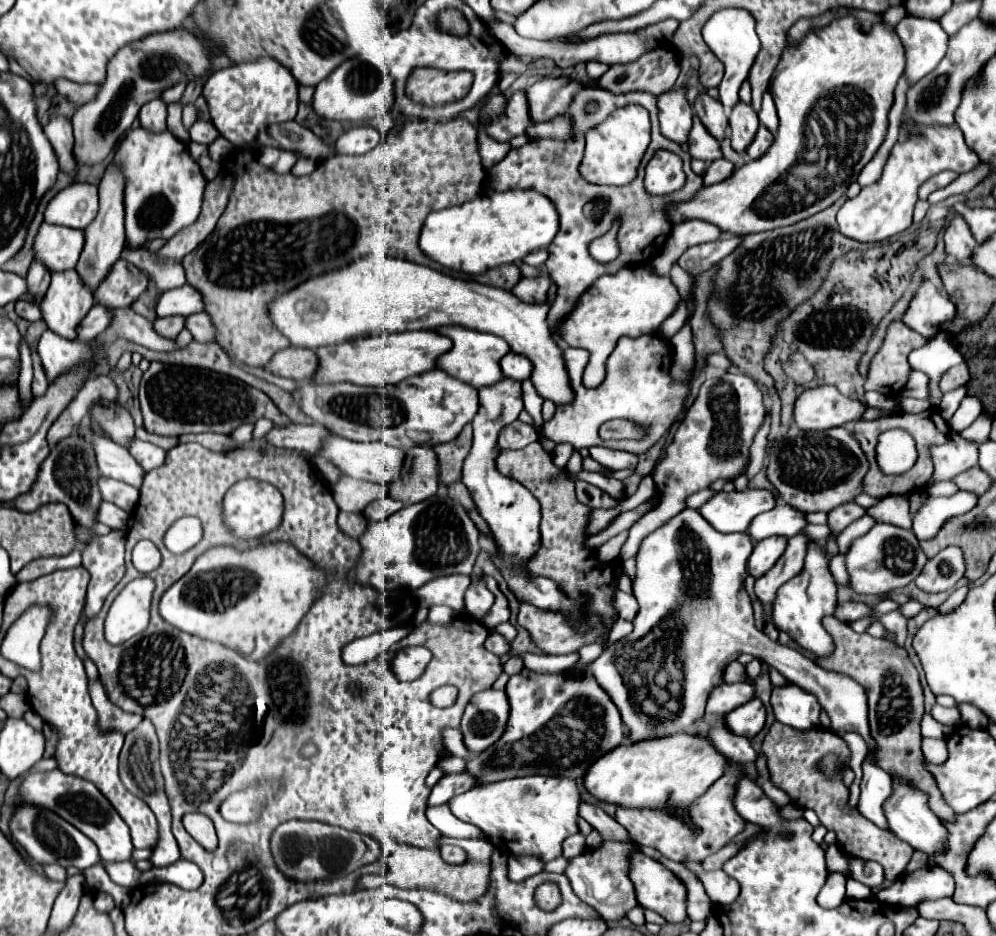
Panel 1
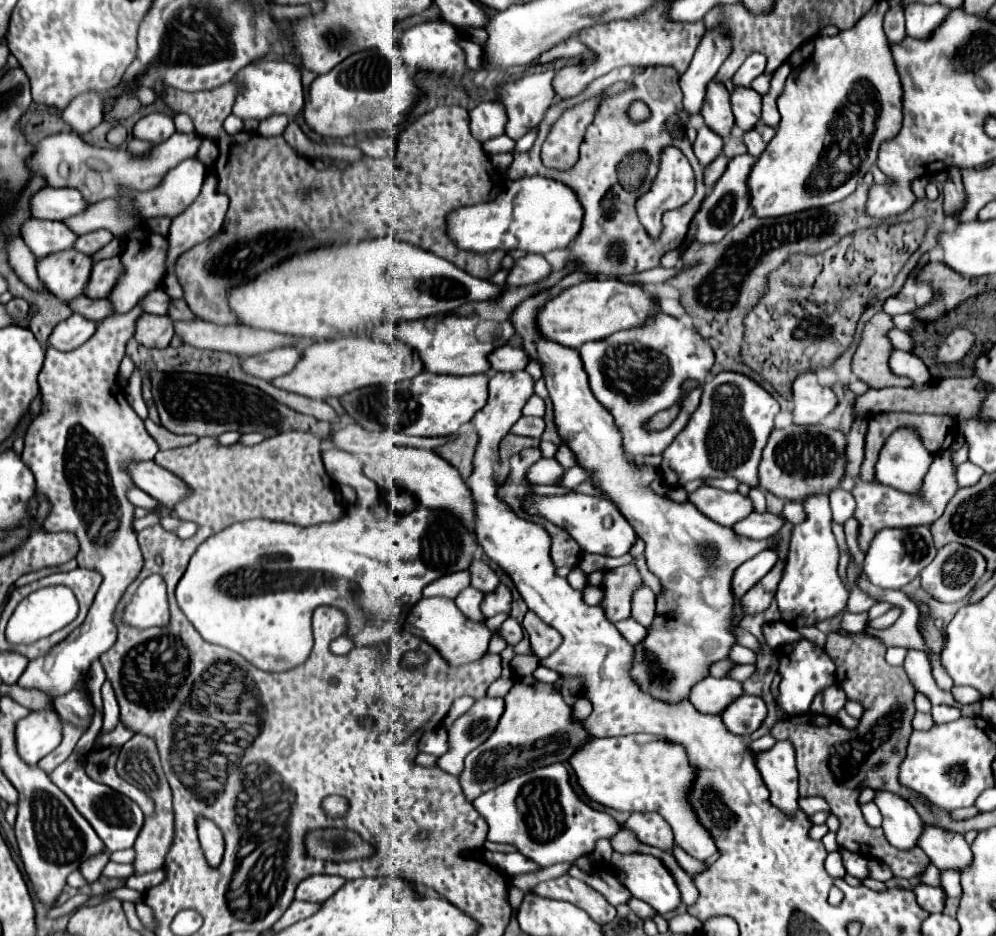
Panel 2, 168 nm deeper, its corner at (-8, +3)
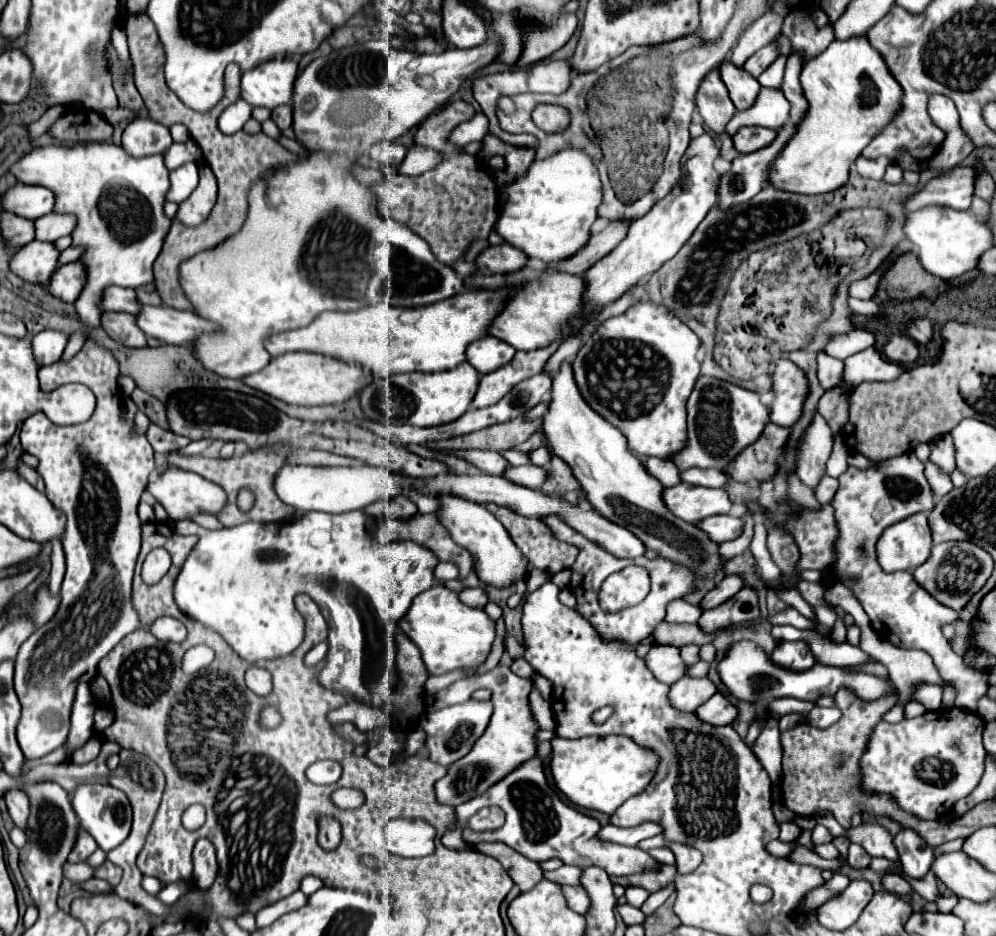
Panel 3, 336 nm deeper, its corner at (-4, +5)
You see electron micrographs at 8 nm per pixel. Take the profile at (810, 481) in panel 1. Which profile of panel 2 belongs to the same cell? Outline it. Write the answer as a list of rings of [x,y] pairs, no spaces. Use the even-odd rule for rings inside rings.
[[[824,425],[774,429],[760,461],[760,487],[782,501],[804,501],[808,493],[832,493],[846,477],[846,433]]]

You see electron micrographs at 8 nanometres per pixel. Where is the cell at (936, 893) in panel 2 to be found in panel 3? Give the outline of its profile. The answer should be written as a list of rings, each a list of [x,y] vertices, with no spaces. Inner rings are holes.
[[[886,873],[882,877],[882,887],[888,893],[896,893],[896,895],[906,895],[910,891],[908,881],[904,877],[900,877],[900,875],[894,875],[894,873]]]

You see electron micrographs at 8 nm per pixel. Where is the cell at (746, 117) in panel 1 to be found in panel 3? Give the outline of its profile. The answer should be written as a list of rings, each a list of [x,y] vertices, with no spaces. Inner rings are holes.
[[[724,61],[720,65],[720,79],[724,81],[730,99],[738,111],[746,111],[748,107],[752,107],[760,91],[760,83],[752,75],[748,75],[748,71],[736,67],[730,61]]]

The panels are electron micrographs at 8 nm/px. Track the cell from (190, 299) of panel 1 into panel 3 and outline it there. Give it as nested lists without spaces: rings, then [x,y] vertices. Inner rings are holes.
[[[108,287],[108,291],[104,291],[104,299],[100,299],[100,307],[104,307],[104,311],[124,311],[136,315],[140,303],[136,299],[134,289]]]

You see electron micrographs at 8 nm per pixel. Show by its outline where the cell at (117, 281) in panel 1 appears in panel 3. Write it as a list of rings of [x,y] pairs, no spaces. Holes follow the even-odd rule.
[[[74,261],[74,263],[60,265],[56,269],[56,275],[52,275],[50,283],[46,285],[46,289],[50,291],[50,295],[58,297],[60,301],[74,303],[84,283],[86,283],[86,269],[80,261]]]

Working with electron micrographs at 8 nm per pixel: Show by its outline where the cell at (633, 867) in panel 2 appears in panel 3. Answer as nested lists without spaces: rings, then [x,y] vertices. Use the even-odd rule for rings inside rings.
[[[628,885],[626,887],[626,893],[624,893],[624,897],[628,899],[628,903],[630,905],[634,905],[634,907],[640,907],[646,899],[648,899],[648,891],[646,889],[642,889],[642,887],[636,887],[636,885]]]

